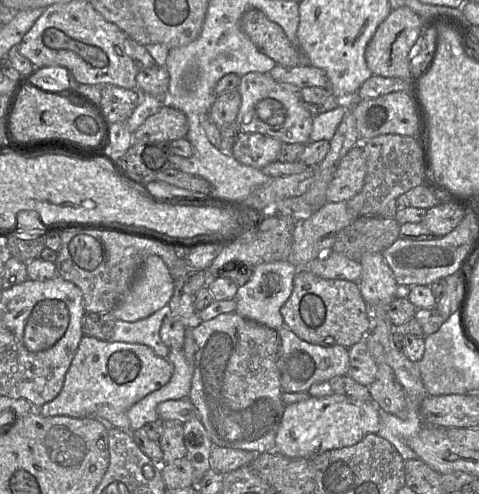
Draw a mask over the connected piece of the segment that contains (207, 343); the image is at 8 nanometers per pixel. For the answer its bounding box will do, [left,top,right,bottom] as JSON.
[183,312,285,454]

